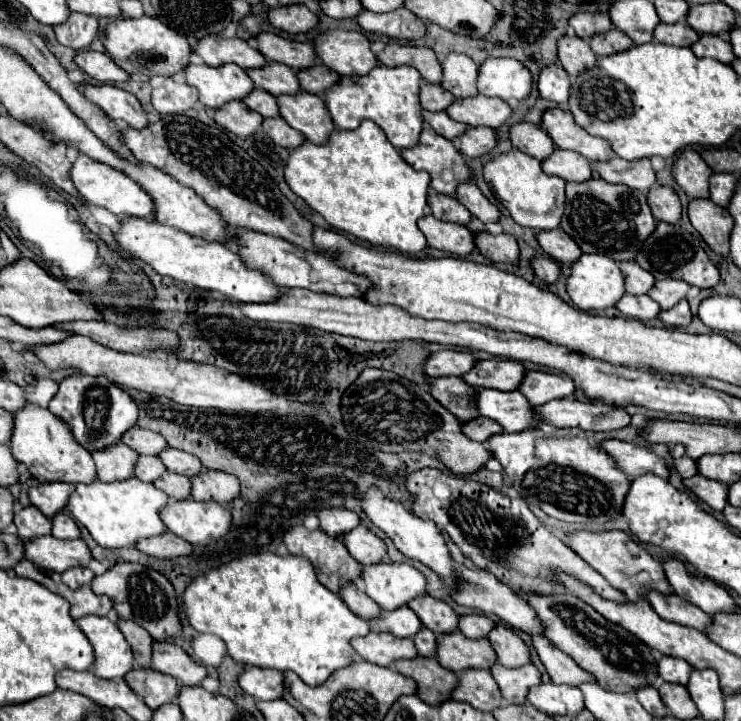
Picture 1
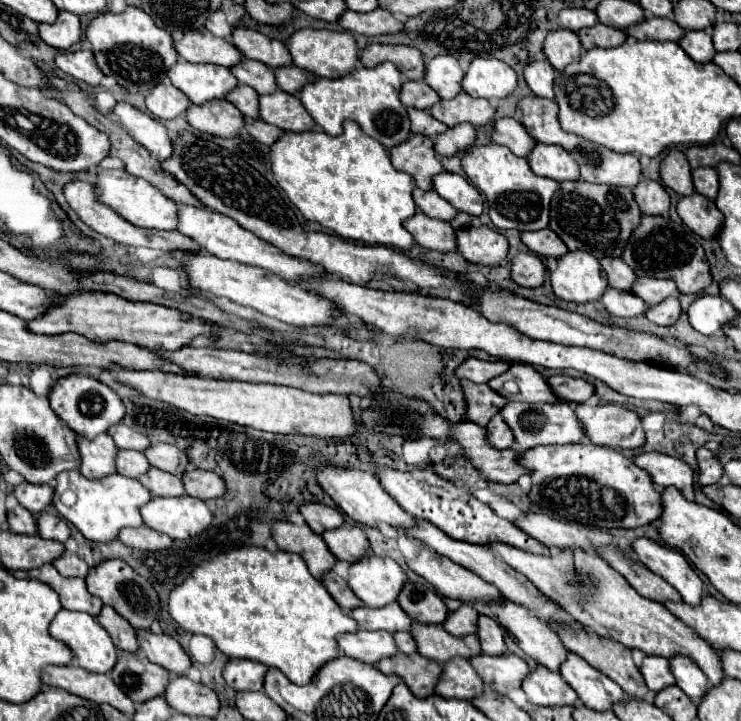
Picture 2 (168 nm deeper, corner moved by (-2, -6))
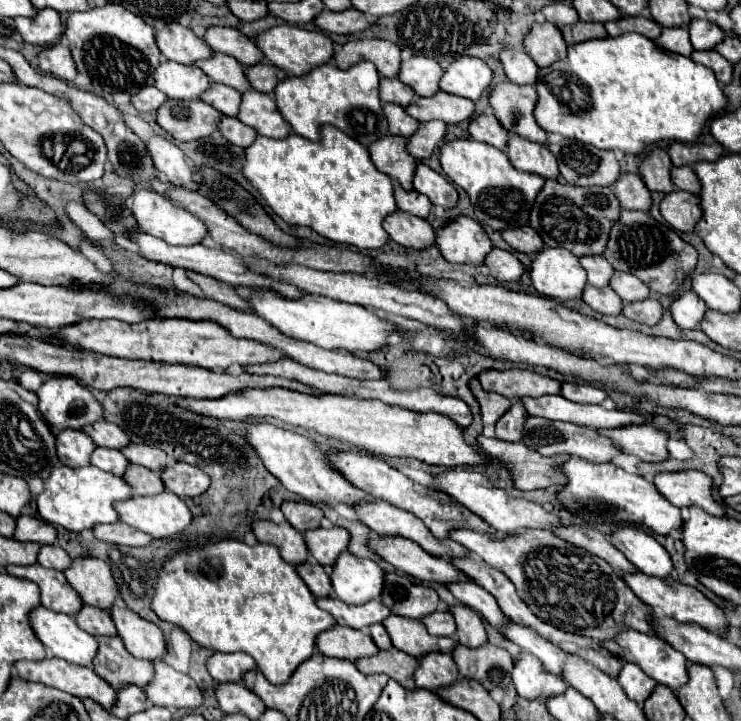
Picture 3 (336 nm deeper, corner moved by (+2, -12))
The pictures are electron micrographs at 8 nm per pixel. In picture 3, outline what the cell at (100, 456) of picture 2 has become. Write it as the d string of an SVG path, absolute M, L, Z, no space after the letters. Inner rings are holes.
M64 430L56 434L56 456L64 466L88 466L94 448L96 444L82 430Z

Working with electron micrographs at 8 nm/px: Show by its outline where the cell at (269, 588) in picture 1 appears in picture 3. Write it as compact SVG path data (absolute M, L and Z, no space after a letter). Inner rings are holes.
M218 540L204 546L186 546L164 562L154 588L150 608L160 620L184 628L196 644L214 652L250 654L258 670L272 684L284 684L298 664L314 654L316 636L336 624L328 612L316 606L312 592L298 576L296 568L280 558L274 544L258 542L256 546L246 546L240 540Z

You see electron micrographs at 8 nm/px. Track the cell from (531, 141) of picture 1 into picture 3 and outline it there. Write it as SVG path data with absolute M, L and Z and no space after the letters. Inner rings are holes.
M478 114L478 116L474 116L470 120L470 124L468 124L468 132L478 142L486 142L486 144L496 146L498 150L506 150L508 132L500 126L496 116L492 116L492 114Z

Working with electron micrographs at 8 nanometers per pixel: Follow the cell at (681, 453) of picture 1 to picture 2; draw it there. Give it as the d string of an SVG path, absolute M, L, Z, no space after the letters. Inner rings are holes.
M702 446L702 448L696 452L696 462L698 462L698 484L700 484L700 486L720 482L720 478L722 478L722 474L724 474L722 462L716 460L708 448Z

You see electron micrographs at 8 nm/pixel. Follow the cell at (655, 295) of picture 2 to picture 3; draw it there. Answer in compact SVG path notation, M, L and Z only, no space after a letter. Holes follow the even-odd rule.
M614 272L610 288L624 300L624 302L636 302L650 296L650 290L632 274L626 272Z

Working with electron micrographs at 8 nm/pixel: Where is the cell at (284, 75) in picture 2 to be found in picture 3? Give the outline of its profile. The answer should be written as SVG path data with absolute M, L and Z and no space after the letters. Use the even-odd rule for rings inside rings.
M260 62L260 64L254 64L254 66L246 66L244 74L248 76L250 86L254 90L258 90L258 92L264 92L264 94L274 92L276 84L286 76L280 68L268 64L268 62Z

